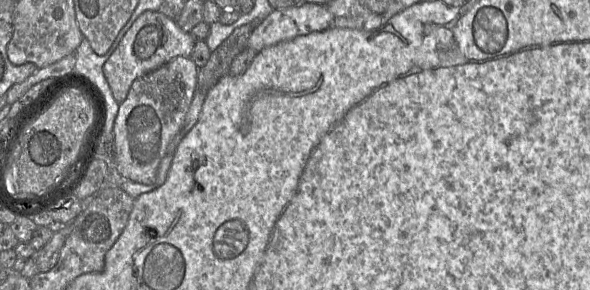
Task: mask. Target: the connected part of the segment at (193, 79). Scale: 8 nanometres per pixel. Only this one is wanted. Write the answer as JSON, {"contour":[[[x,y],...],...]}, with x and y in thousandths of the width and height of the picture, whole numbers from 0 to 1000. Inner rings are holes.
{"contour":[[[303,193],[224,286],[214,341],[203,355],[193,421],[193,576],[202,603],[225,628],[256,638],[263,628],[273,548],[292,479],[305,455],[334,307],[337,234],[322,197]]]}

